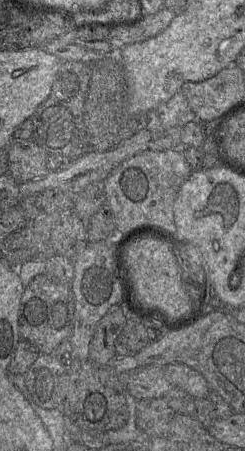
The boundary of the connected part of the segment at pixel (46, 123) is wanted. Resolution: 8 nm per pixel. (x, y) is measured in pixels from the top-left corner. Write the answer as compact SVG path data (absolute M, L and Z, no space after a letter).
M117 55L105 56L95 63L63 61L50 95L33 115L32 141L48 155L77 159L90 150L113 149L139 130L138 116L127 113L125 71Z

